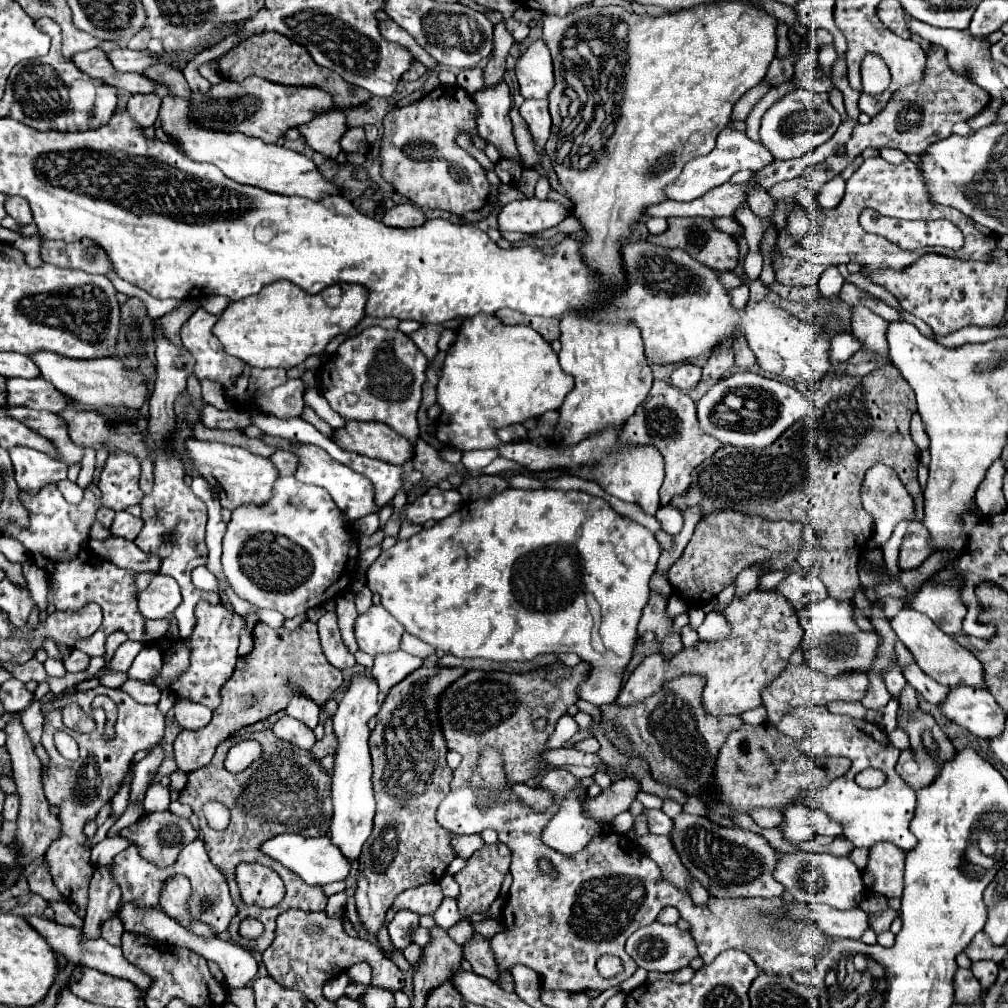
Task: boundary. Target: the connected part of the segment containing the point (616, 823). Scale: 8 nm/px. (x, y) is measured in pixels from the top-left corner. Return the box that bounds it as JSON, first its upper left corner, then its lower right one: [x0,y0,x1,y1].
[610,811,632,835]

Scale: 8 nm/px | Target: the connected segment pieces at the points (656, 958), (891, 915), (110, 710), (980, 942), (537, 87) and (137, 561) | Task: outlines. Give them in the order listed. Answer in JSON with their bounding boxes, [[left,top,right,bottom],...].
[[626,921,698,971],[870,909,898,933],[92,695,118,739],[964,933,1006,963],[514,39,554,99],[88,537,160,573]]

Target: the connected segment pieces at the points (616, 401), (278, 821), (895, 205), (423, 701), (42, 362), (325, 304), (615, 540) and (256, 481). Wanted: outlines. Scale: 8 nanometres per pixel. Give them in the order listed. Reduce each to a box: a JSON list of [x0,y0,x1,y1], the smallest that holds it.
[[556,315,652,447],[180,731,332,951],[774,157,996,287],[356,665,466,935],[30,351,148,409],[214,281,366,369],[368,489,660,707],[186,439,278,509]]

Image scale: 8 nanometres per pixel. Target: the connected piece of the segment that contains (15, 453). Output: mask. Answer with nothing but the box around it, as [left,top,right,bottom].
[10,447,68,495]

